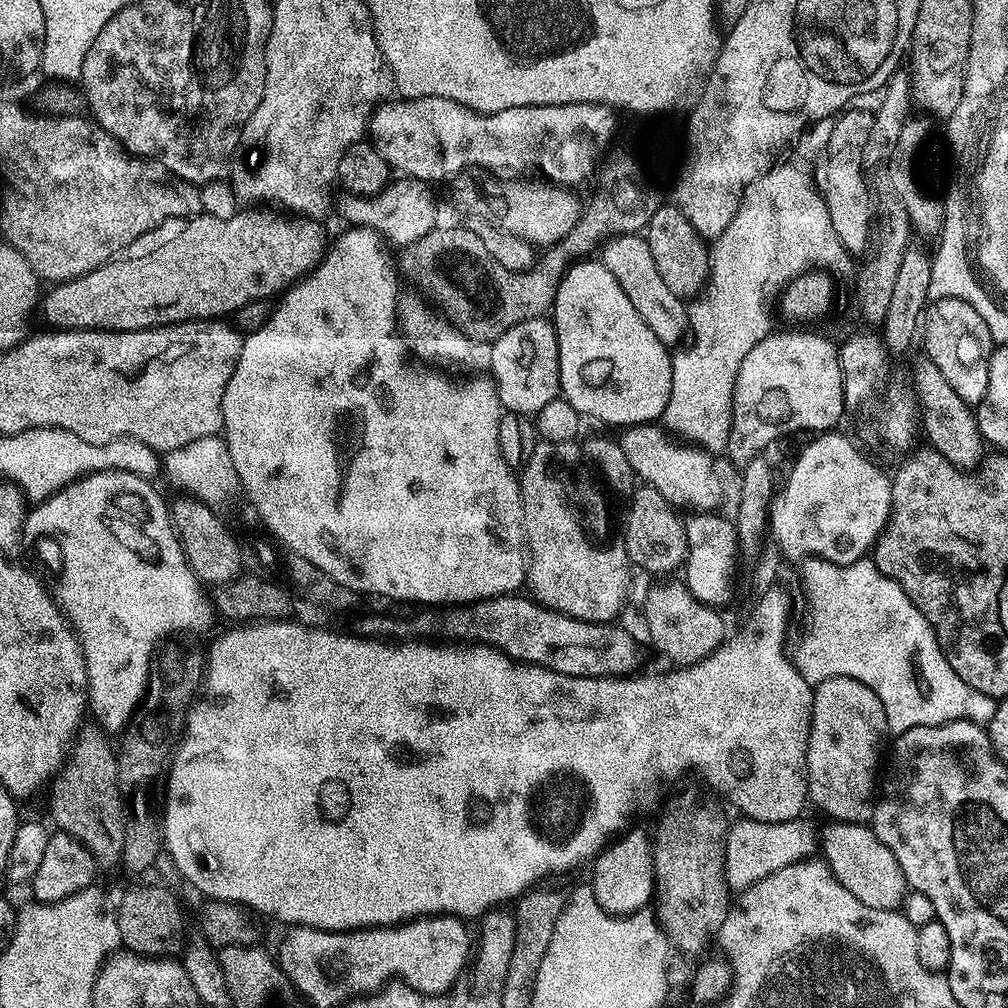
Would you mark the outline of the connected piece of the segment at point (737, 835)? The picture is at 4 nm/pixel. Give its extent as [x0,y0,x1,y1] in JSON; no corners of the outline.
[724,818,814,885]

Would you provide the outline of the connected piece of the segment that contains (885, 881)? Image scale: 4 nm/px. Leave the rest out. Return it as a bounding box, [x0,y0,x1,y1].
[818,823,905,912]

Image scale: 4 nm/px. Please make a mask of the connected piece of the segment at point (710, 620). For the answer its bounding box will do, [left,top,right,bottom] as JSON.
[642,582,726,666]

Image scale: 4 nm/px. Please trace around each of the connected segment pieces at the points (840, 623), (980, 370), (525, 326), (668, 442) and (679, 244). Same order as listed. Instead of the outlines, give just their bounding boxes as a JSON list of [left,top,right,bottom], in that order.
[[794,558,997,734],[922,298,994,404],[488,319,561,414],[618,425,722,511],[646,203,710,298]]

